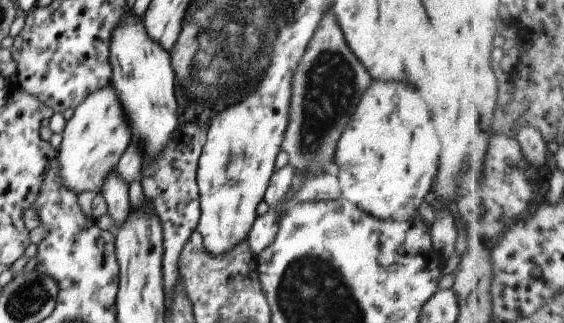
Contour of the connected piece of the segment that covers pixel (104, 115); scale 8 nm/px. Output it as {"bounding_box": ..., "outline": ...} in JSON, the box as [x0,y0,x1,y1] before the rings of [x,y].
{"bounding_box":[57,84,132,193],"outline":[[[112,84],[91,92],[74,109],[62,133],[57,159],[63,183],[77,193],[89,190],[100,193],[104,179],[116,171],[117,162],[132,140],[129,118]]]}

